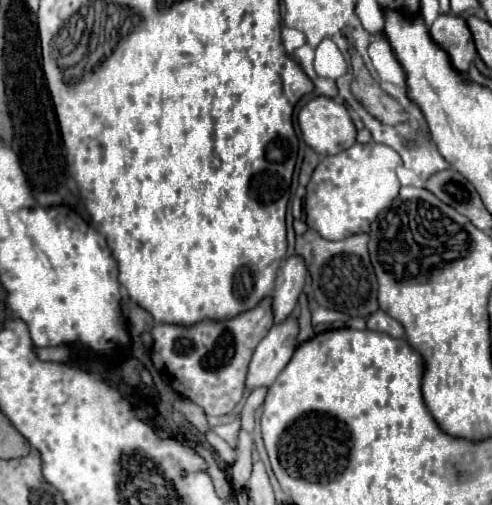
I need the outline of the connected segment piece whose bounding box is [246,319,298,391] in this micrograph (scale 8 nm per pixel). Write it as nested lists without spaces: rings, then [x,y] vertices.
[[[286,319],[284,323],[274,325],[268,335],[258,343],[252,361],[246,373],[246,389],[254,391],[258,387],[270,387],[280,371],[288,365],[294,349],[296,349],[298,323],[294,319]]]

